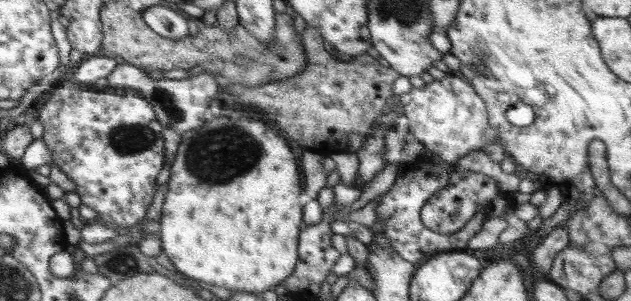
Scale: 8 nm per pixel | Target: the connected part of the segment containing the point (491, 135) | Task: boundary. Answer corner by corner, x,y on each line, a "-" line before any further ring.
447,74
441,80
426,84
425,88
412,87
409,93
399,96
399,99
403,104
402,115
409,119
408,133
417,137
427,153
413,165
413,172
404,173
396,179
387,193
380,197
375,213
377,219
385,221
382,233
389,239
391,248
410,263
417,263
429,259
425,253
461,250
481,230
484,223
481,210
465,227
455,232
455,237
425,227
420,211
431,195
447,185
452,164
457,163
468,151
481,150
485,145
497,142
498,133
489,125
485,102
469,82
461,80
460,74

